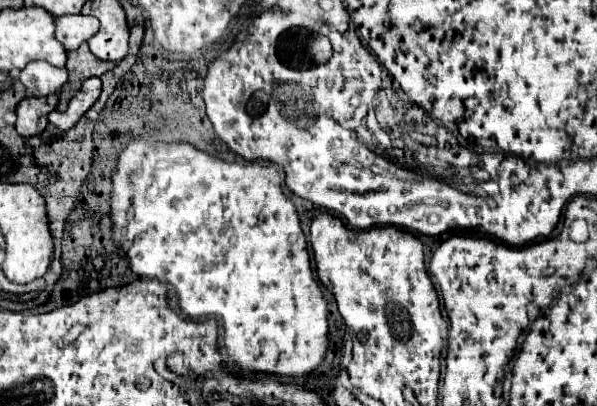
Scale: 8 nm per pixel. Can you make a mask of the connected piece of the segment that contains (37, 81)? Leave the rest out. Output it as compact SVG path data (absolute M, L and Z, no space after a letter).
M29 62L21 70L19 80L25 86L27 96L33 98L49 96L49 94L57 94L61 86L67 82L67 70L55 68L47 62Z

